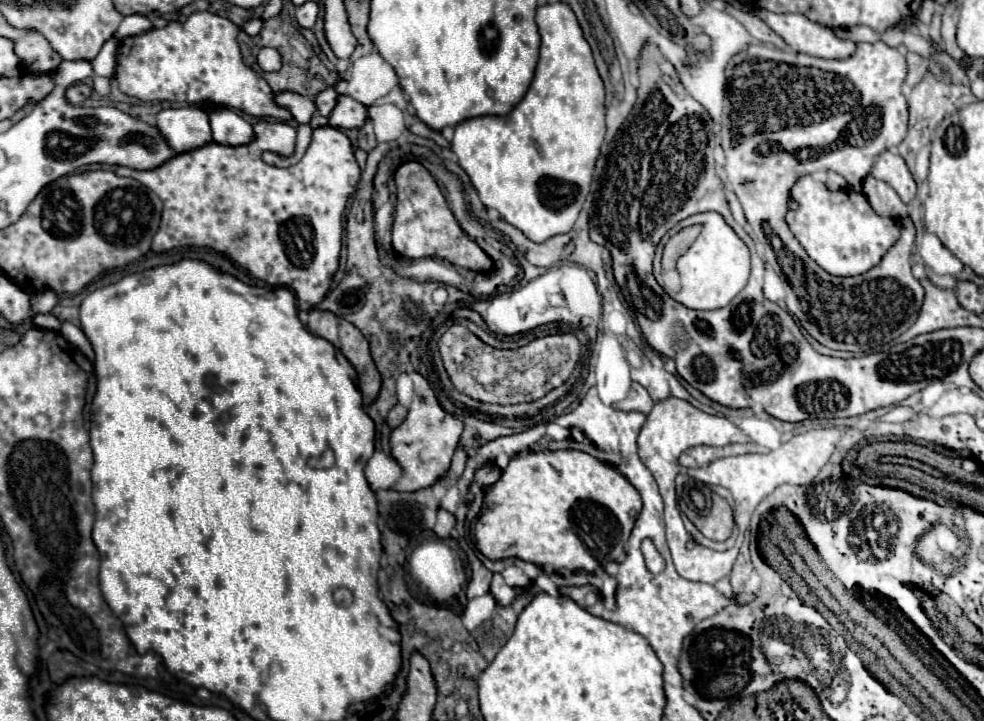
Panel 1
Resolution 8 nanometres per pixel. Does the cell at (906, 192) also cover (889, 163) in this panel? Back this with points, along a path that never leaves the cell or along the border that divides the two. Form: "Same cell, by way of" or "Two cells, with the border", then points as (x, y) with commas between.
Same cell, by way of (894, 178)

